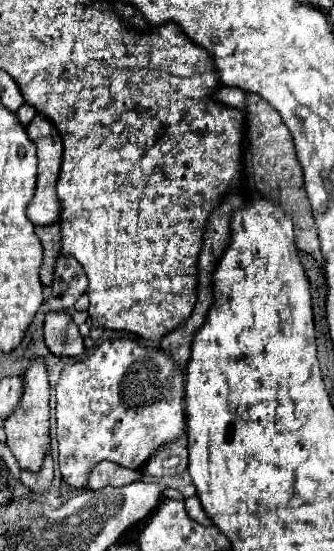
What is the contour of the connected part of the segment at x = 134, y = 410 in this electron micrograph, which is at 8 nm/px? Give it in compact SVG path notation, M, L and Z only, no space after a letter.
M131 338L105 340L83 360L67 364L55 386L63 480L85 486L89 470L101 460L141 470L151 454L177 442L185 430L185 374L179 368L165 350L141 346Z

